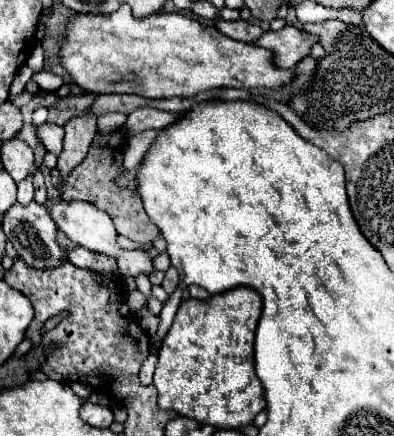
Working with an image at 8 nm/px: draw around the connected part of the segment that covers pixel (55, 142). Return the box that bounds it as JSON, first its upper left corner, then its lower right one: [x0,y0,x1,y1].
[36,123,64,157]

